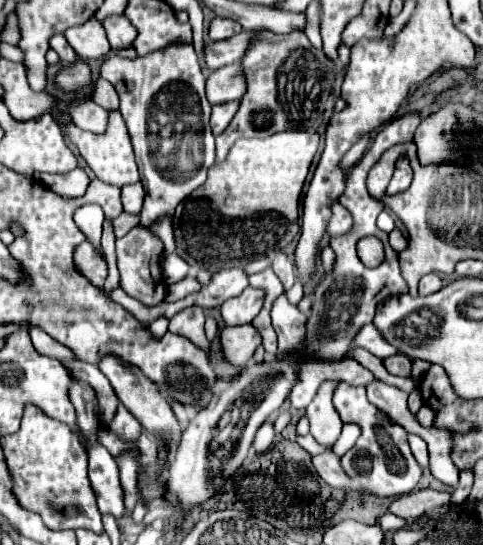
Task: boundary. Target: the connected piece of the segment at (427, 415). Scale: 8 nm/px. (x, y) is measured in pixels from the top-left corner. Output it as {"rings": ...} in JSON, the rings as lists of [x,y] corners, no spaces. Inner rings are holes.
{"rings":[[[425,404],[422,405],[422,407],[416,414],[417,420],[424,427],[431,426],[433,424],[434,416],[435,413],[433,409],[431,409],[431,407]]]}

